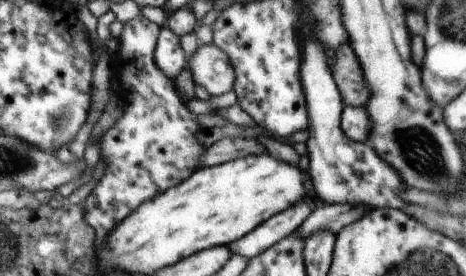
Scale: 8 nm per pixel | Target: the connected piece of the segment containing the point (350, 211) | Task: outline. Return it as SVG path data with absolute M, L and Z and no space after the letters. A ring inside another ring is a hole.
M348 204L323 205L313 210L293 234L304 241L318 231L330 231L337 235L342 228L362 218L368 210L370 209L361 205L358 207Z

